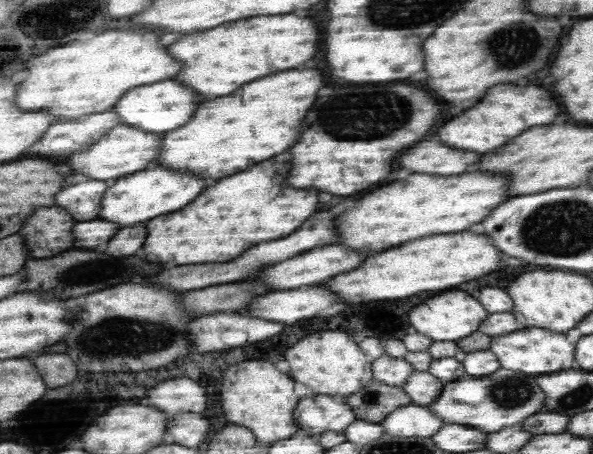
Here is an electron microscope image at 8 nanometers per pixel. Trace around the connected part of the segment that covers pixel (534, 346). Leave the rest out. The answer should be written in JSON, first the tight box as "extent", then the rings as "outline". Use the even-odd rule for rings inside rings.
{"extent":[490,328,577,376],"outline":[[[524,328],[524,330],[516,330],[512,334],[496,336],[490,340],[490,350],[496,354],[502,368],[518,370],[534,376],[576,368],[577,363],[572,354],[574,349],[576,346],[568,342],[564,334],[540,330],[540,328]]]}

